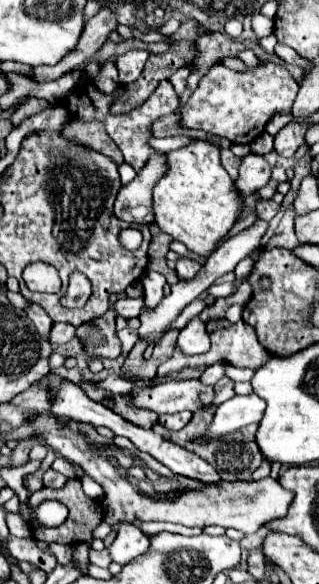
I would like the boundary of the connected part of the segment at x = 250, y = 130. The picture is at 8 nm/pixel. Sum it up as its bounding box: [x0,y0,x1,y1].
[180,62,298,144]

